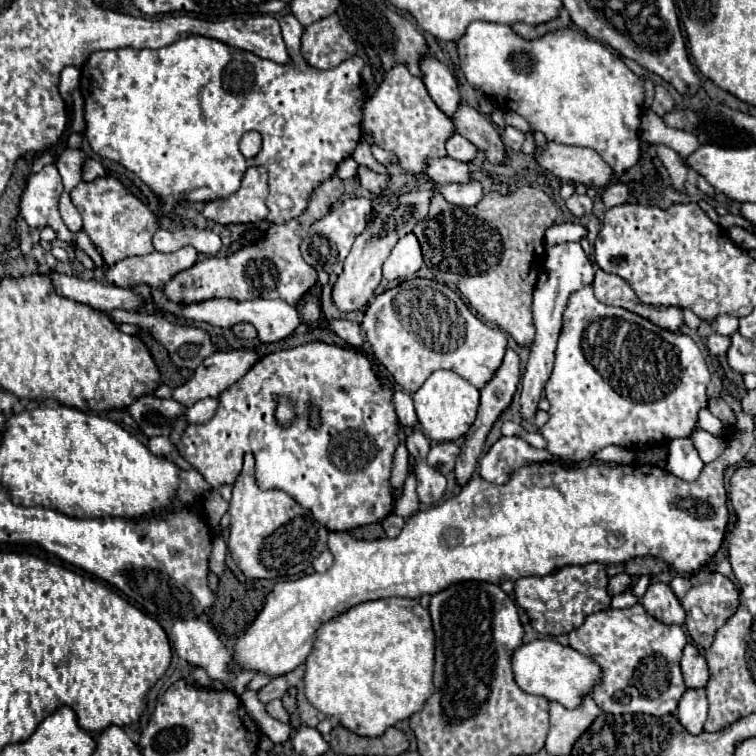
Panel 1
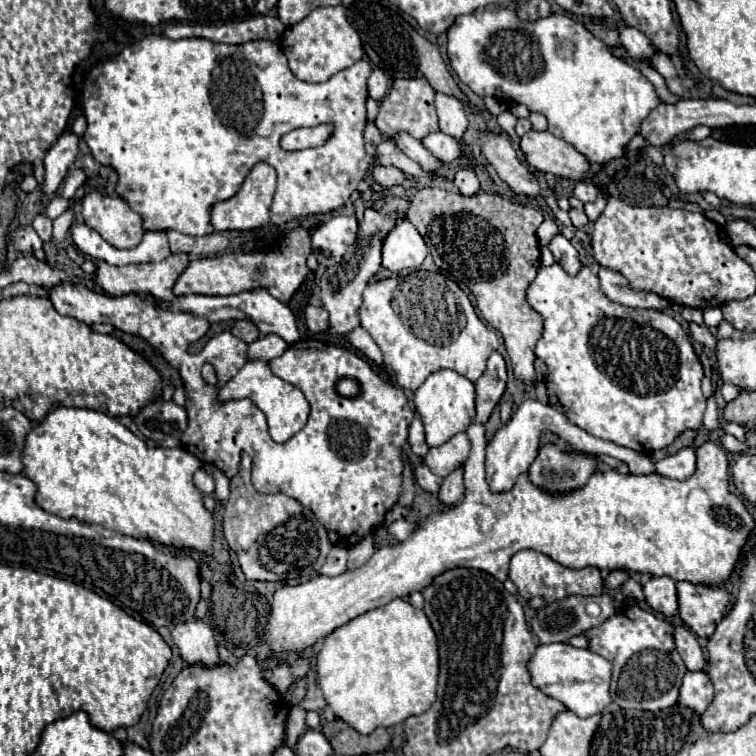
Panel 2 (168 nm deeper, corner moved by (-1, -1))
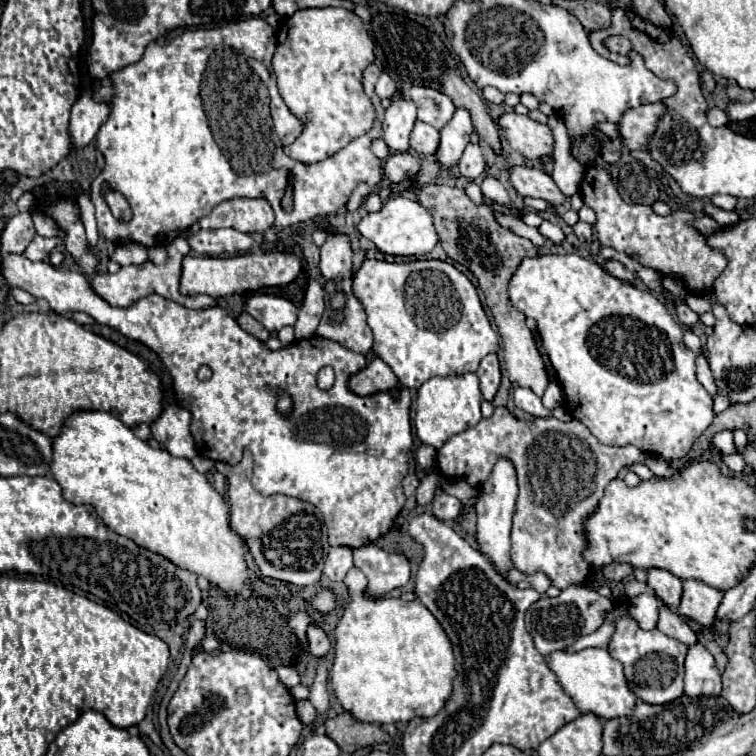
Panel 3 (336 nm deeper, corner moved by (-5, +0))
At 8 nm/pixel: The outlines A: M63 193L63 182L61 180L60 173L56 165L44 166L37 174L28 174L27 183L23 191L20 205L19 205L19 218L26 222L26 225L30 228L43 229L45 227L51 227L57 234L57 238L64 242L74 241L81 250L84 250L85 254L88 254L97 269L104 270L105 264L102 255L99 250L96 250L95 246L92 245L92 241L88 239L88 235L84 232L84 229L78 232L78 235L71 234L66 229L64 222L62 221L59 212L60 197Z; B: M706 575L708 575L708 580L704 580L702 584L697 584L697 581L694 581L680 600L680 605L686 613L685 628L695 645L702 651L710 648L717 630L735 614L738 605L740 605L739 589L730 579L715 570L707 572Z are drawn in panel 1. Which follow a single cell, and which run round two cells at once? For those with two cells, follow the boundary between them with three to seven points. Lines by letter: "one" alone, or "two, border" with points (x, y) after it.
A: one
B: one

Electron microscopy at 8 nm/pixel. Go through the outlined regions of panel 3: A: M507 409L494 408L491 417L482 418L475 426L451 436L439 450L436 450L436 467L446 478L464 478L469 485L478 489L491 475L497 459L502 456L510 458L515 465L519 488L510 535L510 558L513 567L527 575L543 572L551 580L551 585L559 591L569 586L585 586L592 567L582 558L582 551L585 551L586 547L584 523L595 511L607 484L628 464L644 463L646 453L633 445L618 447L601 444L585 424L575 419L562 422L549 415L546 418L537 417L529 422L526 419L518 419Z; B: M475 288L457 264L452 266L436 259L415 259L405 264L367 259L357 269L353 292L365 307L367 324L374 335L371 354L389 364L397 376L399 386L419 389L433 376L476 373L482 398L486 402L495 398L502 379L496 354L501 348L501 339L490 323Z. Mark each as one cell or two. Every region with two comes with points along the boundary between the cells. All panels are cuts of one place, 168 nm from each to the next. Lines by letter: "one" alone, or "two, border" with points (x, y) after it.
A: one
B: two, border (495, 353), (489, 353), (480, 362), (476, 373)

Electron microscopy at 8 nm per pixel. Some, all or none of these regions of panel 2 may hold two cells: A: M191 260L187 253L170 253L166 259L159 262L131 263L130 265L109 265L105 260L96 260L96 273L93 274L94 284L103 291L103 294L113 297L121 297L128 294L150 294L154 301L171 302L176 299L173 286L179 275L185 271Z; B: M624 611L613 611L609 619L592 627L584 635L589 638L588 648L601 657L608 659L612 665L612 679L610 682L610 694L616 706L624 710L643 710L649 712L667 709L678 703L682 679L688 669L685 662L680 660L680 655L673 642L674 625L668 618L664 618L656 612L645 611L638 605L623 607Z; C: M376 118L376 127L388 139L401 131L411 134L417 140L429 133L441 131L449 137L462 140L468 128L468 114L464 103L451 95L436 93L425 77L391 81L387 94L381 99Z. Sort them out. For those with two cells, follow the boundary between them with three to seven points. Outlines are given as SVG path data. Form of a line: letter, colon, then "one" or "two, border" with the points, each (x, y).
A: one
B: one
C: two, border (436, 93), (433, 101), (439, 130)

